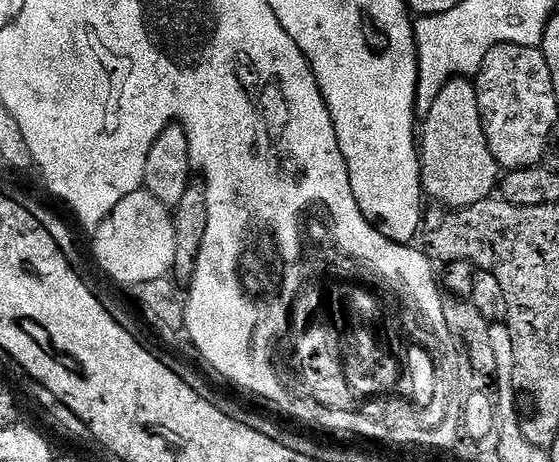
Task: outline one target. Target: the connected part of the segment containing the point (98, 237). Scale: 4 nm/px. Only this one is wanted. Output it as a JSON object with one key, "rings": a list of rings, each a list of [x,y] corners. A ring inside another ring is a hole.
{"rings":[[[144,190],[127,194],[92,233],[93,256],[117,284],[132,286],[169,276],[175,262],[175,226],[170,205]]]}

